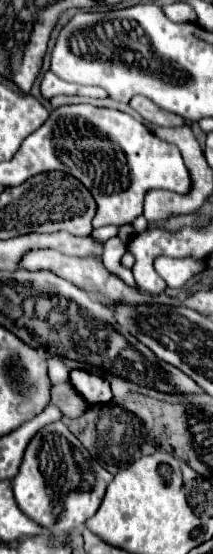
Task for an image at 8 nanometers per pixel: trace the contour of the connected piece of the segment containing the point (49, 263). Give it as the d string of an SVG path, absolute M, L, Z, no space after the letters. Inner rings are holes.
M36 249L36 251L28 251L28 255L24 255L24 259L20 259L20 267L22 267L22 269L28 269L28 271L48 269L48 271L60 275L62 279L68 279L68 281L74 283L76 287L88 291L90 295L94 295L104 307L114 307L114 305L120 305L120 303L142 305L142 303L154 303L154 301L166 297L166 295L162 295L162 297L152 297L152 295L148 295L148 293L144 293L144 291L138 291L138 289L128 287L122 279L118 279L116 275L112 275L112 273L102 265L102 261L98 261L98 259L94 259L94 257L80 259L80 257L62 255L62 253L54 251L54 249Z

